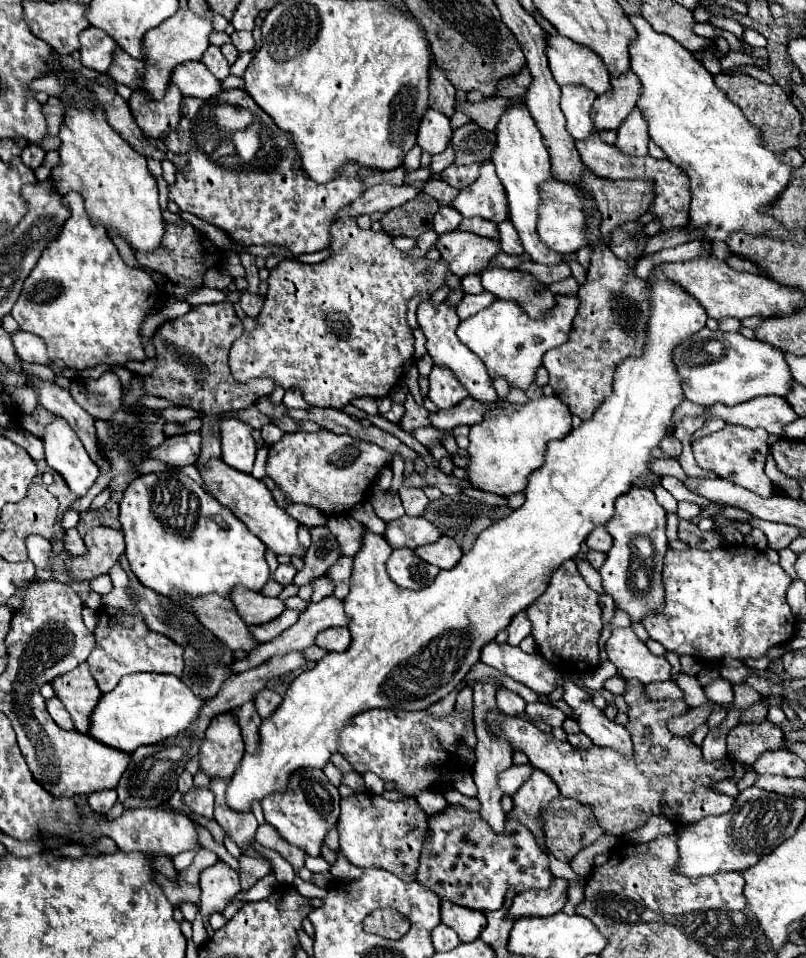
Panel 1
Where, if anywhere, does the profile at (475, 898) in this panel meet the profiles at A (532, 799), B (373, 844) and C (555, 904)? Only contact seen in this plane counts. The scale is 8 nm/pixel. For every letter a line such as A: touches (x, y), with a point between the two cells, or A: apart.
A: touches (529, 830)
B: touches (421, 848)
C: touches (536, 889)

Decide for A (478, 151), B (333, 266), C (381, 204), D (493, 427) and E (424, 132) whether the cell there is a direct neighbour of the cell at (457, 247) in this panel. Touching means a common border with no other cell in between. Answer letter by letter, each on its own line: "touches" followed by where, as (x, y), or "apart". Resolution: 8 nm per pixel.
A: apart
B: touches (448, 264)
C: apart
D: apart
E: apart

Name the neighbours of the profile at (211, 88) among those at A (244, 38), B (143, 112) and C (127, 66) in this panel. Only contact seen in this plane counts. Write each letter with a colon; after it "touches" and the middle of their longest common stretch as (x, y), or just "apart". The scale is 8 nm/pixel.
A: apart
B: touches (178, 88)
C: apart

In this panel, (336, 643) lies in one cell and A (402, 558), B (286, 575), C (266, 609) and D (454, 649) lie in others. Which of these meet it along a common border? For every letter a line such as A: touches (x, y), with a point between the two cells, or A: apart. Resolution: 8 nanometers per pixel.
A: apart
B: apart
C: apart
D: touches (349, 643)

